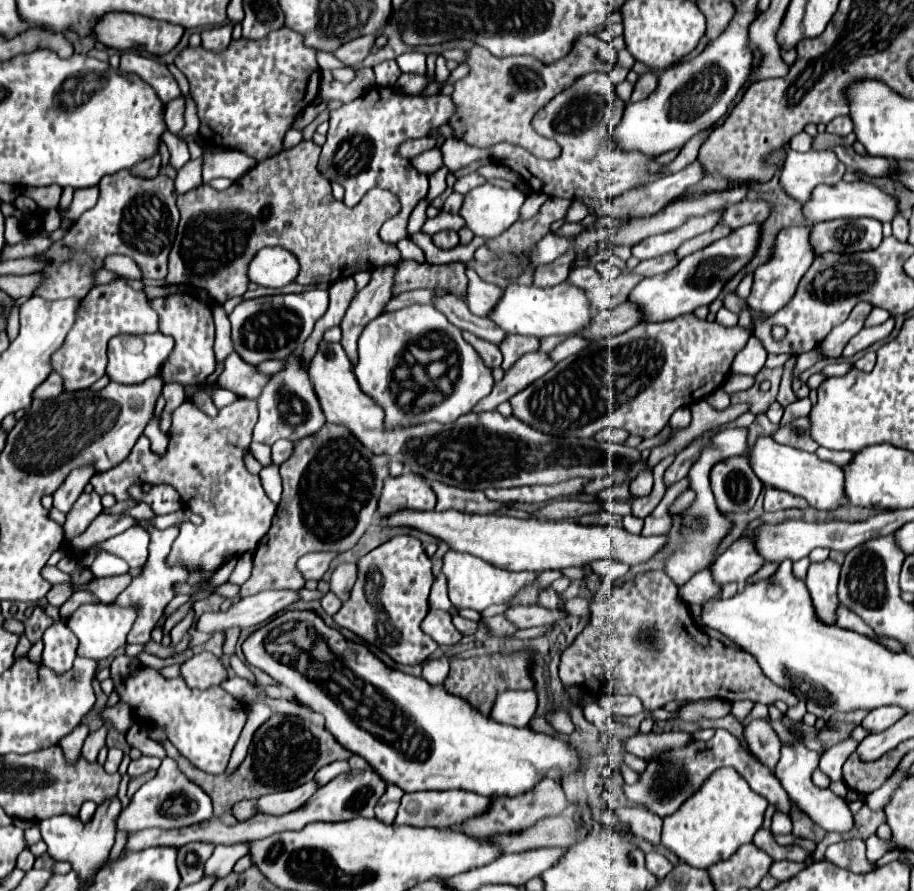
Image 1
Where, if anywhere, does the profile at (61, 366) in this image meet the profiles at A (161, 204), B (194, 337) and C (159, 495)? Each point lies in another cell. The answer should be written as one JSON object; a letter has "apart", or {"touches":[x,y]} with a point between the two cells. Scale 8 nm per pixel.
{"A":{"touches":[87,292]},"B":{"touches":[157,314]},"C":"apart"}

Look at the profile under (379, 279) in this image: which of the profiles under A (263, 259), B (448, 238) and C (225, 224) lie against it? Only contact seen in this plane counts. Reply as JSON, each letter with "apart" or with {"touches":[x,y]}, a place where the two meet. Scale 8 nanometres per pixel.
{"A":"apart","B":"apart","C":{"touches":[383,264]}}

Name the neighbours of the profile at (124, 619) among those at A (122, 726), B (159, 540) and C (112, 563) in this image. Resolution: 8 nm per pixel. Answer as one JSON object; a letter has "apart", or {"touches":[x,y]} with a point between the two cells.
{"A":"apart","B":{"touches":[135,620]},"C":"apart"}

